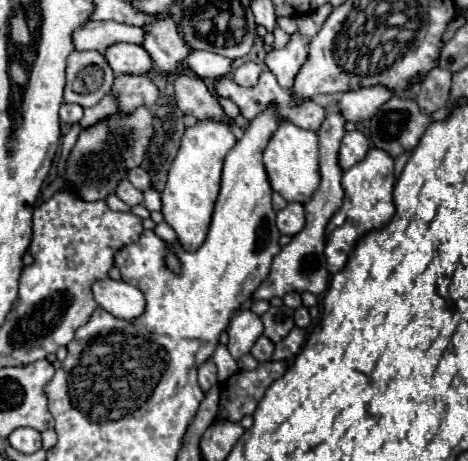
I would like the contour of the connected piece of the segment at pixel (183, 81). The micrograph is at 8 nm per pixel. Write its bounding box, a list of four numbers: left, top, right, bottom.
[175,74,227,120]

